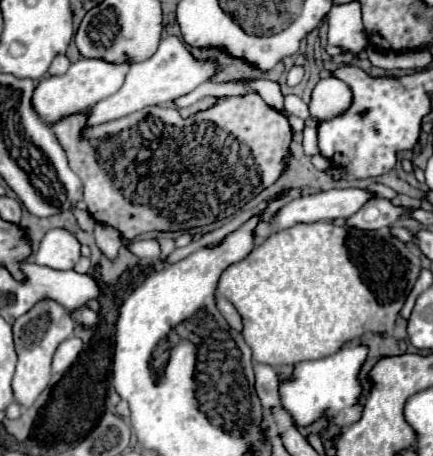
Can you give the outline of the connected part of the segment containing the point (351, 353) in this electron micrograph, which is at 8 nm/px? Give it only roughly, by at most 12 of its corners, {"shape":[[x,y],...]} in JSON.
{"shape":[[363,345],[303,361],[281,385],[297,425],[361,417]]}

